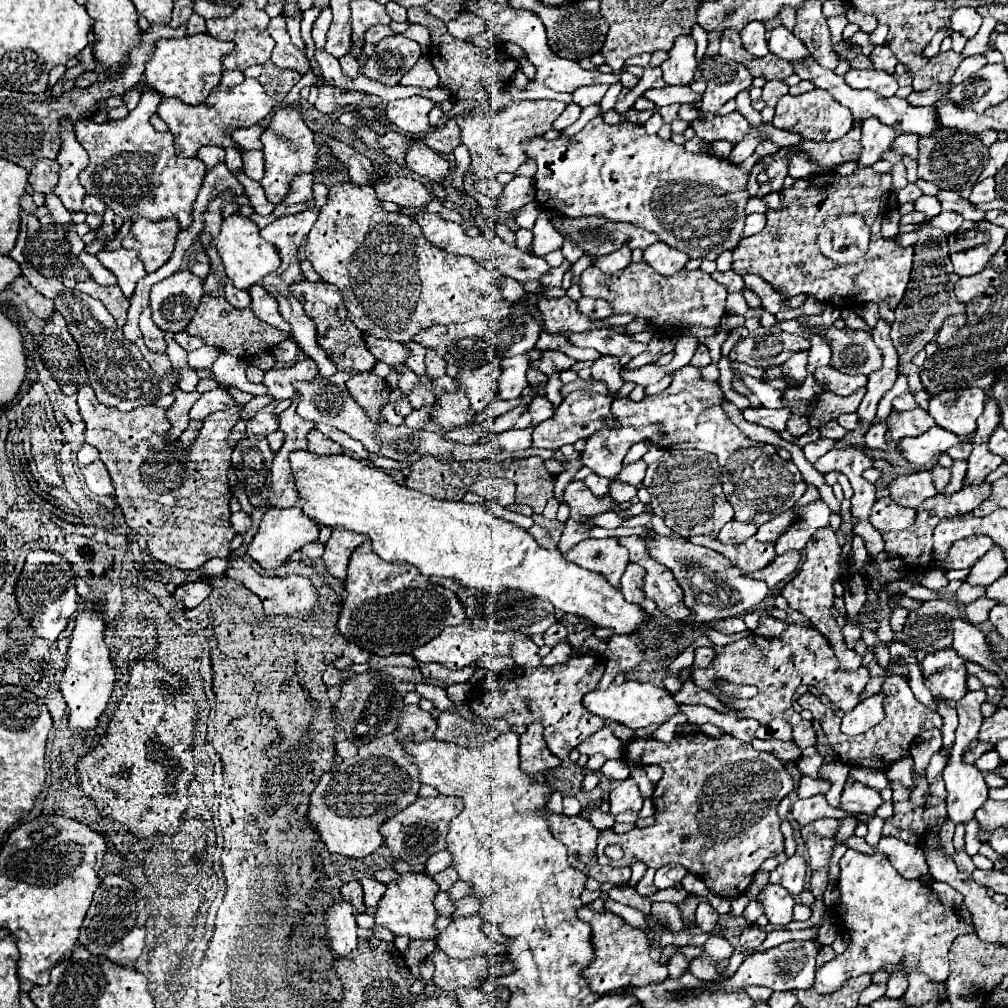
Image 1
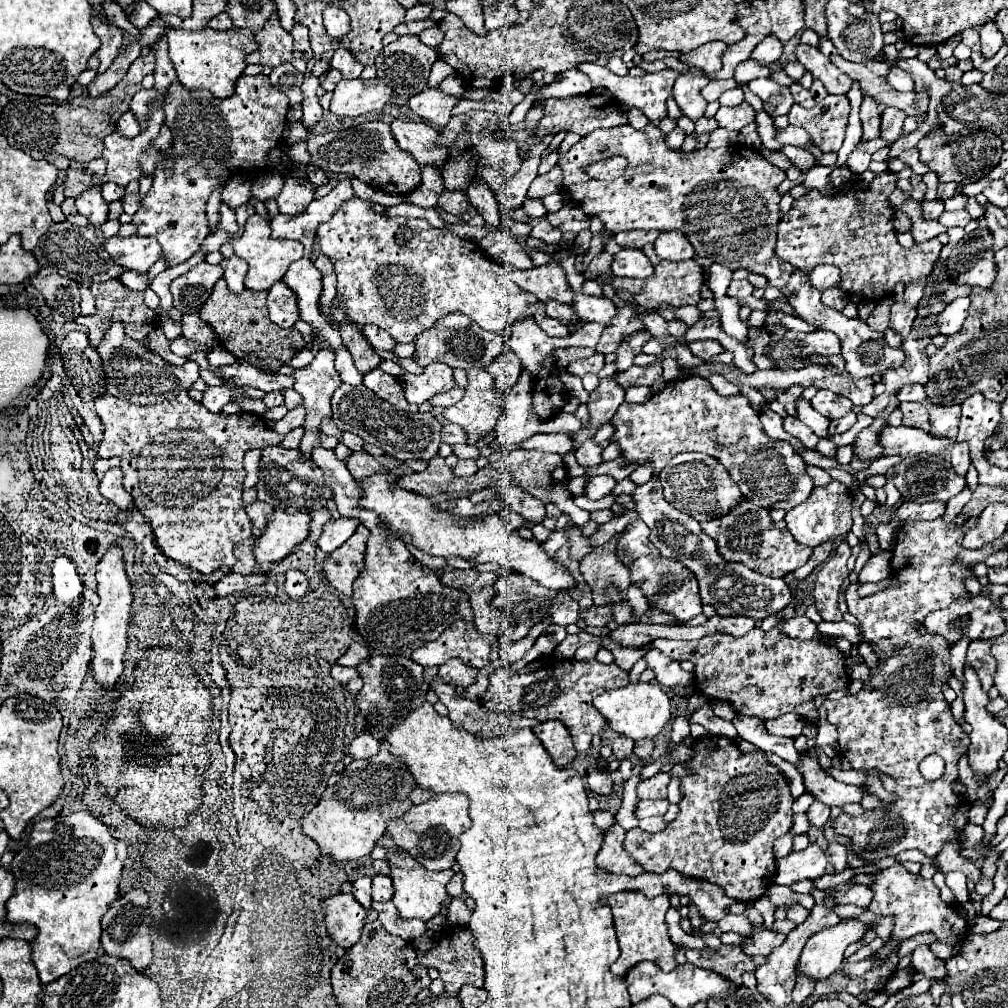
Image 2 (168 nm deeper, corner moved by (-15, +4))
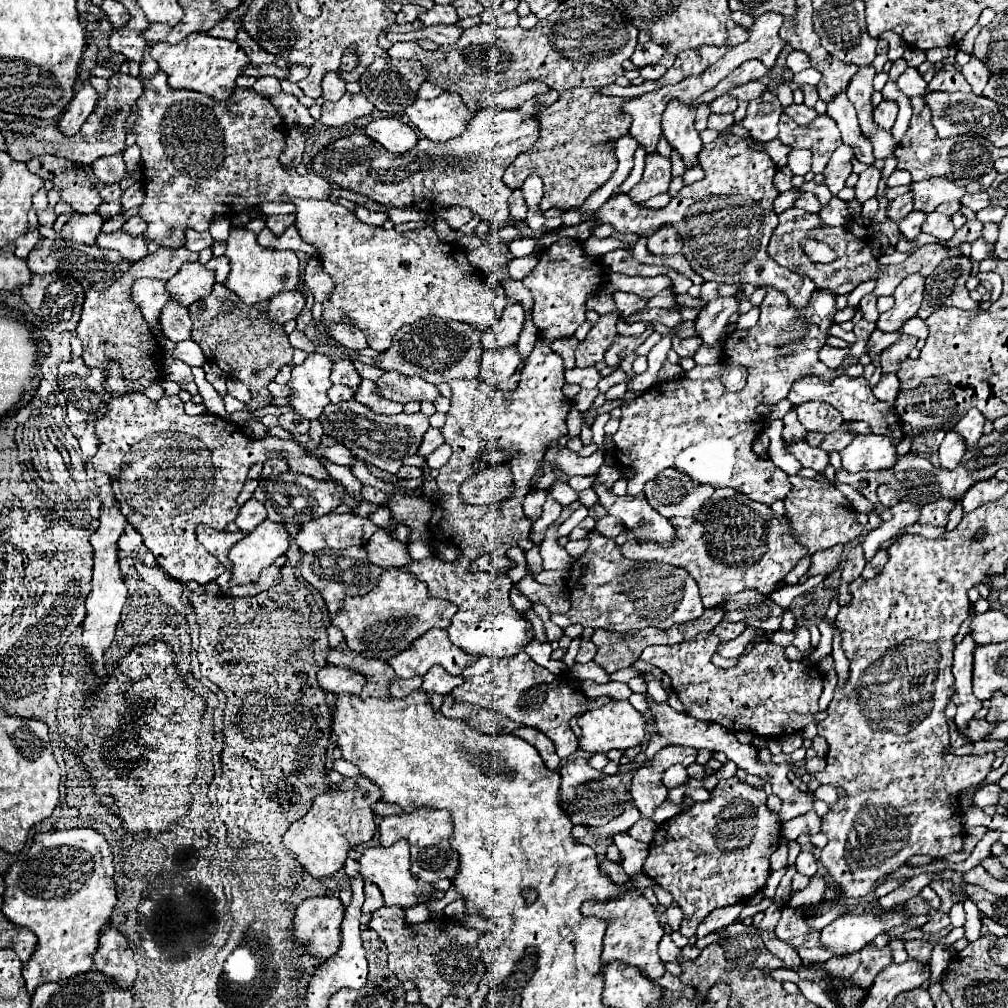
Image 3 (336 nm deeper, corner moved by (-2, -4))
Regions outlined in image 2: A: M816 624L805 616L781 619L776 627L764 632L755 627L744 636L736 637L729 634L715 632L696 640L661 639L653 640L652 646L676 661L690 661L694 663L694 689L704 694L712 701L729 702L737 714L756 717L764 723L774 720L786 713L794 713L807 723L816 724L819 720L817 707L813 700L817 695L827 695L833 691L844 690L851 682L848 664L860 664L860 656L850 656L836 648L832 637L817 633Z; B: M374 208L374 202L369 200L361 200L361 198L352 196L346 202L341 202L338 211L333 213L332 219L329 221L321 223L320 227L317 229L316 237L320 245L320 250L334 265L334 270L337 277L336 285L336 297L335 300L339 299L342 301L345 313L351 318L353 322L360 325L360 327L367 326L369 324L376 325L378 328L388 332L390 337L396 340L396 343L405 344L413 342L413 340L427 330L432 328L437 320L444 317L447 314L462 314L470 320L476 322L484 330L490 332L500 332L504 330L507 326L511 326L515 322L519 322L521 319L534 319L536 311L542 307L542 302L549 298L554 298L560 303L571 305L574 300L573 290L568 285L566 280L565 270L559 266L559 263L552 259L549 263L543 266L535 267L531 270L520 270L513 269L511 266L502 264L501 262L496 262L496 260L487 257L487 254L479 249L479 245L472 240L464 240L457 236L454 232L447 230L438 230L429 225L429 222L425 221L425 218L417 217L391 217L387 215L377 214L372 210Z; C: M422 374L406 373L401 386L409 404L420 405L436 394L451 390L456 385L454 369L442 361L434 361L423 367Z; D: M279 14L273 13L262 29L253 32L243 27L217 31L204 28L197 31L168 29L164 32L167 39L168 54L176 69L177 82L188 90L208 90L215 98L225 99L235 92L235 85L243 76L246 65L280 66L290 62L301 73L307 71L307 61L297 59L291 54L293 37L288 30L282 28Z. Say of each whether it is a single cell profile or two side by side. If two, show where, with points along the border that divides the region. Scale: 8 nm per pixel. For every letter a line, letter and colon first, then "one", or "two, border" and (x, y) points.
A: two, border (775, 627), (792, 637), (802, 640), (808, 639), (817, 633)
B: two, border (513, 269), (511, 271), (512, 280), (525, 291), (533, 293), (542, 301)
C: one
D: two, border (253, 32), (253, 38), (257, 43), (257, 47), (244, 59), (246, 64)

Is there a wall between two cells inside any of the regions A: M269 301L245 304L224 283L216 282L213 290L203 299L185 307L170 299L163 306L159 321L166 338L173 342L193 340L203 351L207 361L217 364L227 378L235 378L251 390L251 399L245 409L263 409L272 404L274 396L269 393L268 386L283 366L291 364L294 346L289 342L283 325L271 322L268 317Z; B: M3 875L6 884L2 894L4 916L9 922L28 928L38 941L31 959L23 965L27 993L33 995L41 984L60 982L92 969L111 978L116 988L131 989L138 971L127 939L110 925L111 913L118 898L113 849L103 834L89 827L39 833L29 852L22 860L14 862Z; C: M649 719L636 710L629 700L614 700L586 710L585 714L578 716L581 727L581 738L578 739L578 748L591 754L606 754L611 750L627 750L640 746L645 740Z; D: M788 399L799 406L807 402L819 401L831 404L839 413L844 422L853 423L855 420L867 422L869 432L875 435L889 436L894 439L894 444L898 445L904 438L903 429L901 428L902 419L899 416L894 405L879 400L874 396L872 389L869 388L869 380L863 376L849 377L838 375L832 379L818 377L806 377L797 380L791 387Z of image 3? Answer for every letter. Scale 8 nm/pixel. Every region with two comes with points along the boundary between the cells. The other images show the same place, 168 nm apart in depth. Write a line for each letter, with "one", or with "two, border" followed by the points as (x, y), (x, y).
A: two, border (188, 307), (191, 321), (190, 338)
B: two, border (109, 925), (106, 925), (100, 931), (93, 955), (94, 968)
C: one
D: one

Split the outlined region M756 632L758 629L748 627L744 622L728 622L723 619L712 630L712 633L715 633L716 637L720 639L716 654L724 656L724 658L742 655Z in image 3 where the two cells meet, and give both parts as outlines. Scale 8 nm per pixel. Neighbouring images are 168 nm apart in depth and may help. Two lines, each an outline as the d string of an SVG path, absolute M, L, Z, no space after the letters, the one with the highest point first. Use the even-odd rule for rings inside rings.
M723 619L718 626L716 626L712 633L715 633L716 637L722 642L727 642L730 640L737 639L738 636L744 634L747 631L747 624L744 622L728 622Z
M747 627L747 631L738 636L737 639L727 642L720 641L720 644L717 646L716 654L724 656L724 658L734 658L742 655L756 632L758 632L758 629Z

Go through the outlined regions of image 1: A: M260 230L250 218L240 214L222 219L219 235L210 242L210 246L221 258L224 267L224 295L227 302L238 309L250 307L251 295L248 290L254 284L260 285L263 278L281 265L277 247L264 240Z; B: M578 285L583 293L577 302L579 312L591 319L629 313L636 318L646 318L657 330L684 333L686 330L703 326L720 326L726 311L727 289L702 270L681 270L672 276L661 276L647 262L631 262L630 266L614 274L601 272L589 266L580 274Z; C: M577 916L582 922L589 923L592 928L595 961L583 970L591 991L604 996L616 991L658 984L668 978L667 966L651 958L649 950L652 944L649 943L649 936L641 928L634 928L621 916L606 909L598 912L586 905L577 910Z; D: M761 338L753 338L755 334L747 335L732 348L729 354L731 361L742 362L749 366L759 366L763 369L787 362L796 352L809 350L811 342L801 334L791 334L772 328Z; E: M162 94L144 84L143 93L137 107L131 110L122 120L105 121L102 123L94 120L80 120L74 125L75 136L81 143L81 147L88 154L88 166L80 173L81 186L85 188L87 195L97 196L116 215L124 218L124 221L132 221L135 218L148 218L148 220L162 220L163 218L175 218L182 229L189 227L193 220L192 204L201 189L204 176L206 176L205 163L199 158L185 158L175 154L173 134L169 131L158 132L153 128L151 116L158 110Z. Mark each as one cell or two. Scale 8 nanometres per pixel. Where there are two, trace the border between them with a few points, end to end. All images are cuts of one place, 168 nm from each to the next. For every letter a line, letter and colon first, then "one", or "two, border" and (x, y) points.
A: two, border (225, 276), (238, 289), (245, 289), (247, 291)
B: two, border (582, 296), (603, 298), (616, 314)
C: one
D: one
E: one

